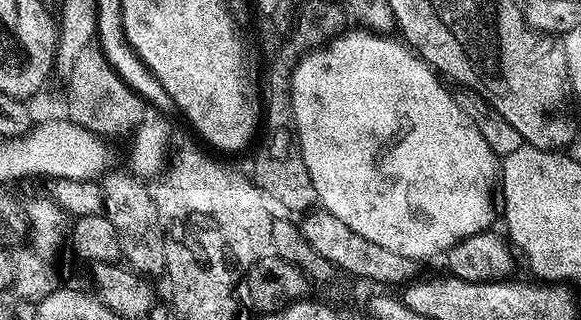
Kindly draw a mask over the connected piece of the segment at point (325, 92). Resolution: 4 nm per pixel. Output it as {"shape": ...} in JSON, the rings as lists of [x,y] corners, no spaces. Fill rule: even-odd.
{"shape":[[[347,30],[342,35],[331,40],[321,50],[315,50],[309,53],[296,66],[296,70],[292,74],[292,82],[290,83],[290,97],[292,98],[292,110],[294,111],[294,126],[298,134],[298,145],[302,151],[304,158],[304,166],[308,166],[308,178],[312,178],[312,186],[318,195],[317,203],[321,205],[325,211],[336,214],[336,218],[340,218],[340,222],[344,222],[344,226],[356,230],[356,234],[361,234],[363,238],[368,238],[368,242],[376,242],[376,246],[384,246],[384,250],[392,250],[395,254],[408,254],[408,258],[419,262],[425,262],[429,256],[441,257],[449,252],[452,246],[456,246],[456,242],[460,242],[469,236],[475,236],[481,232],[487,231],[491,227],[490,224],[494,220],[494,208],[496,212],[496,181],[500,176],[500,157],[493,152],[488,146],[488,142],[484,142],[484,134],[480,134],[480,130],[476,130],[476,126],[468,118],[468,114],[464,114],[464,110],[460,110],[460,106],[456,106],[451,89],[446,89],[447,85],[440,79],[439,73],[435,72],[421,56],[415,54],[405,43],[399,42],[397,39],[389,38],[384,34],[375,34],[369,30]]]}

